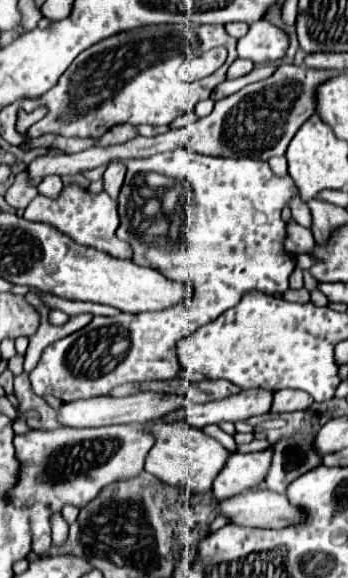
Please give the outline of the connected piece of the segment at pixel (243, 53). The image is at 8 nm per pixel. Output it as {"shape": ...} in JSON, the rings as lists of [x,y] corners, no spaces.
{"shape":[[[260,20],[250,24],[246,36],[238,40],[238,58],[248,58],[256,64],[274,62],[284,58],[288,44],[288,34],[282,28],[270,24],[268,20]]]}

